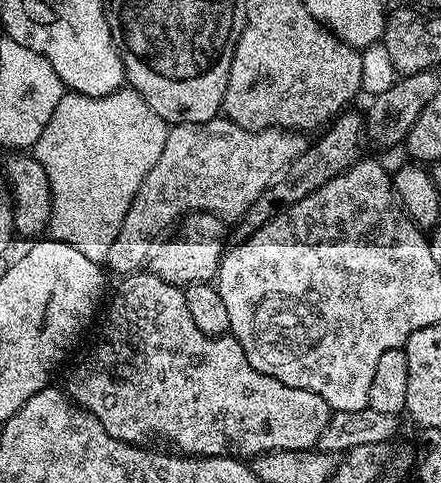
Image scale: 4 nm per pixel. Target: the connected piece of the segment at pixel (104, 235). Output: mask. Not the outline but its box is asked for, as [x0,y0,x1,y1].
[34,87,169,262]

